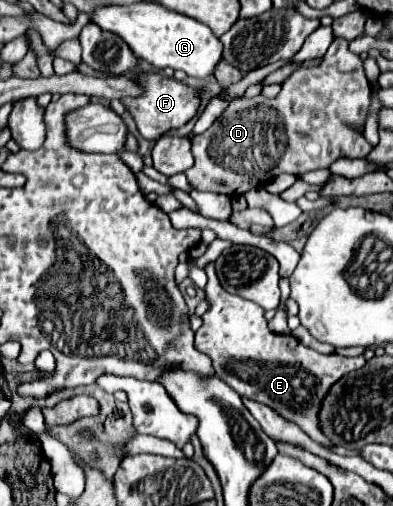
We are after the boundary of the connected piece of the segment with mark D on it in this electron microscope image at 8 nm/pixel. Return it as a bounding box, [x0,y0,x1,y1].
[185,38,373,196]

